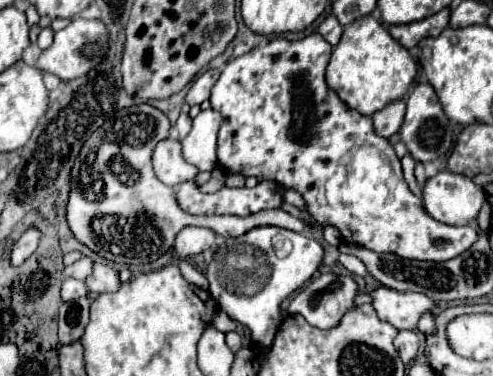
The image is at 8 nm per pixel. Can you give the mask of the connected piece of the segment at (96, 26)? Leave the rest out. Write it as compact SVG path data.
M76 17L68 27L54 33L54 43L40 53L36 67L60 77L62 81L78 79L96 63L94 57L82 53L84 45L96 45L104 35L108 35L108 31L102 21Z

